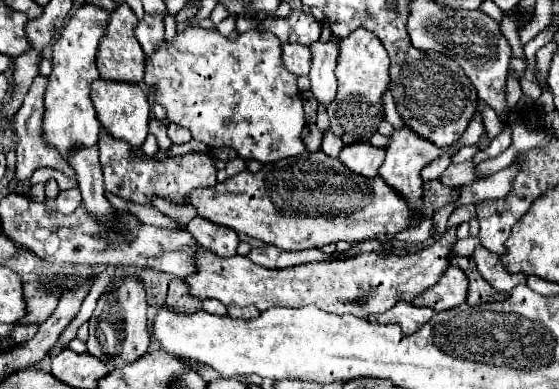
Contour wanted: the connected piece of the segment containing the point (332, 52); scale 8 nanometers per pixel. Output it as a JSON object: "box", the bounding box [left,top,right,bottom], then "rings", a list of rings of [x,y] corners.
{"box":[309,41,337,107],"rings":[[[317,41],[311,45],[311,51],[313,51],[313,63],[309,71],[311,91],[315,99],[327,107],[337,93],[337,79],[333,75],[335,61],[337,61],[337,43]]]}

